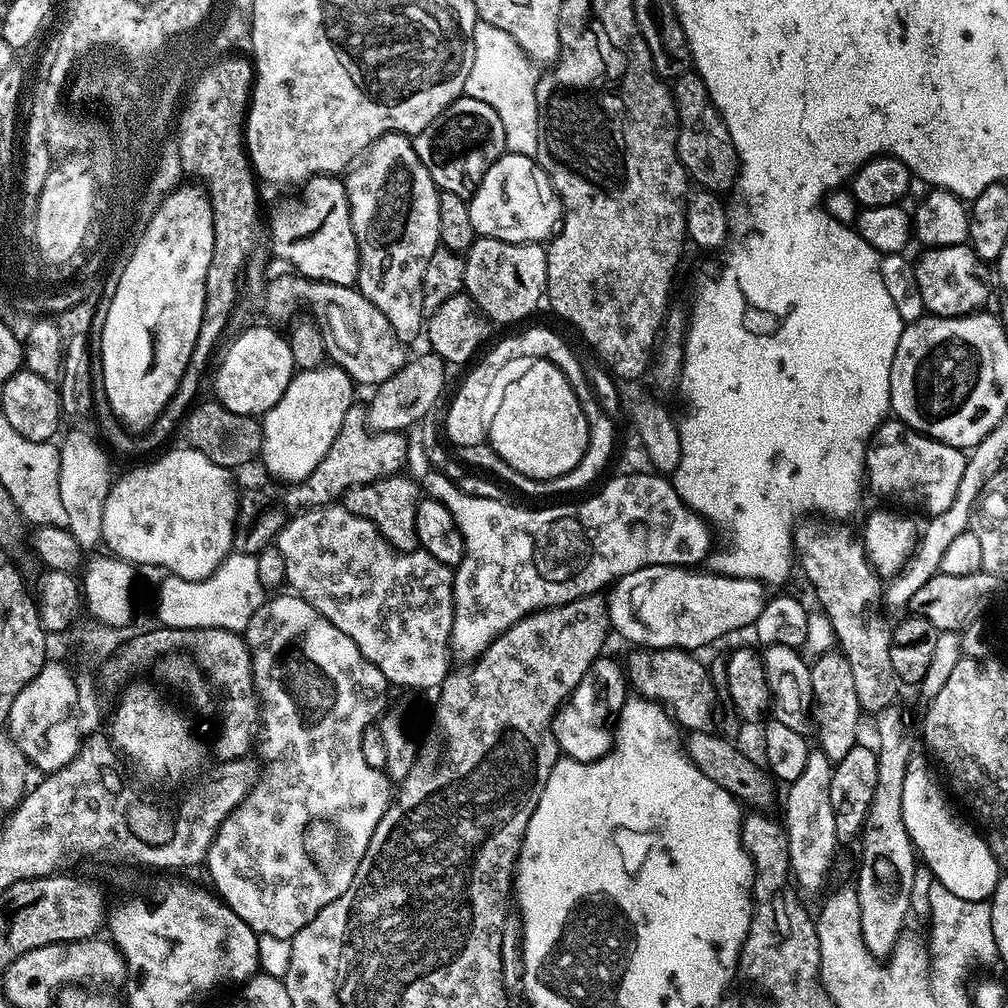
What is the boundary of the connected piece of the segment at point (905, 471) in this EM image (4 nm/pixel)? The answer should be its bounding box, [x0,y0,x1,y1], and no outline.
[864,418,967,518]

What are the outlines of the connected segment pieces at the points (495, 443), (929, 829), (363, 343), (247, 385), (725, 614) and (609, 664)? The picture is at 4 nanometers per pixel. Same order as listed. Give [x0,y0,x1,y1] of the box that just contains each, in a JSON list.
[[487,358,588,480],[902,754,1002,902],[262,276,410,386],[215,328,296,417],[606,564,770,650],[552,654,630,762]]

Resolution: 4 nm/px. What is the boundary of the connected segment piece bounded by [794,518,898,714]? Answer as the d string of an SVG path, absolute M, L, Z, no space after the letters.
M828 518L805 519L794 529L794 548L798 553L799 571L801 568L805 578L812 583L820 603L817 605L833 624L838 650L854 670L854 690L858 690L861 709L865 713L879 714L897 703L898 681L894 661L890 658L893 625L884 621L882 580L868 561L863 535L850 525Z

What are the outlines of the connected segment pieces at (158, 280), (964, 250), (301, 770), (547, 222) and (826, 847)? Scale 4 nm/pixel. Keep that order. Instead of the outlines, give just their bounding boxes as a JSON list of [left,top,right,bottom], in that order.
[[98,183,214,434],[915,243,990,316],[206,594,390,940],[468,151,562,244],[782,751,838,894]]

